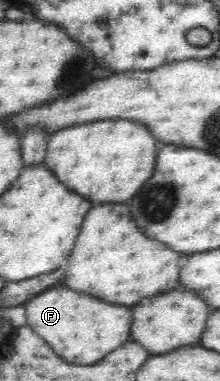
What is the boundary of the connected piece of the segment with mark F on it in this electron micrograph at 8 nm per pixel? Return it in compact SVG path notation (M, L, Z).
M62 283L24 302L26 326L39 335L66 363L94 365L130 339L130 308L110 305L91 295L67 289Z

